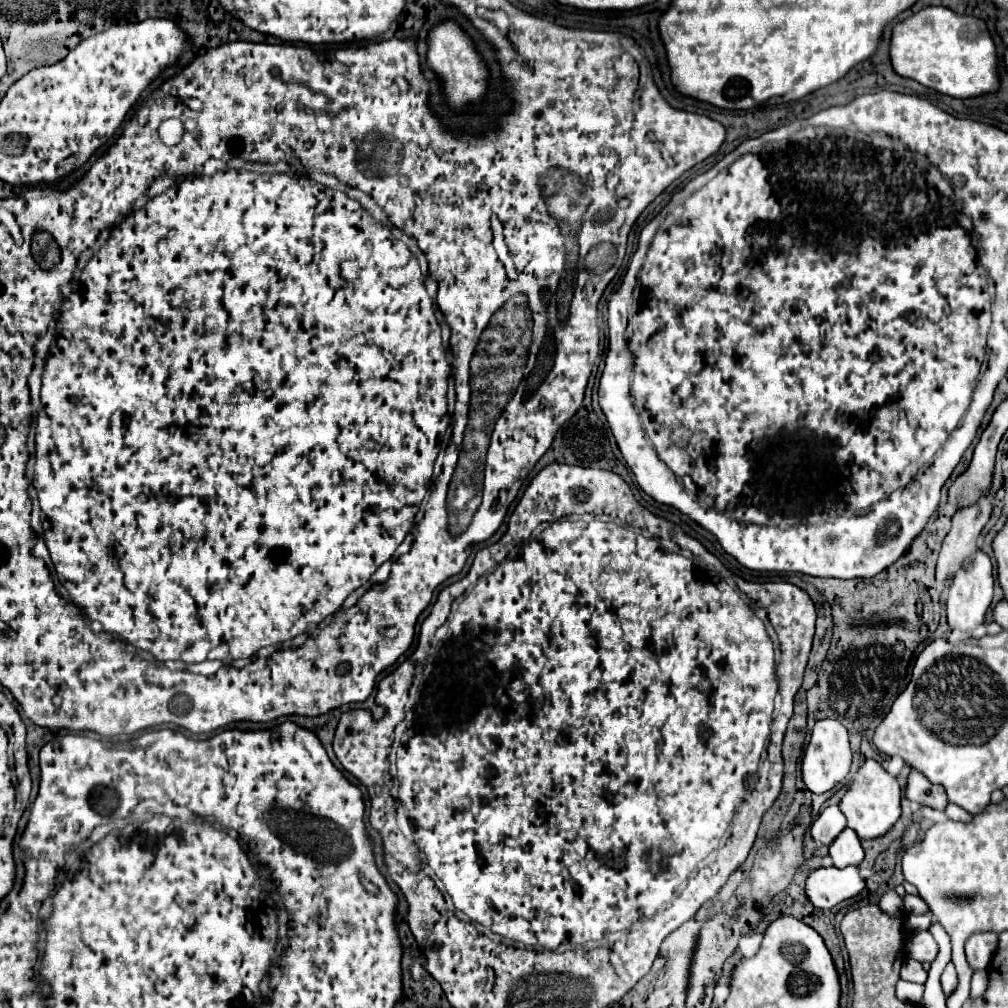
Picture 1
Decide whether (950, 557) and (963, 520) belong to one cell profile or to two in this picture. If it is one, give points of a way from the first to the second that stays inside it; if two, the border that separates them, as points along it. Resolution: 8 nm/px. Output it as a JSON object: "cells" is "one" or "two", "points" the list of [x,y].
{"cells":"one","points":[[964,539]]}

